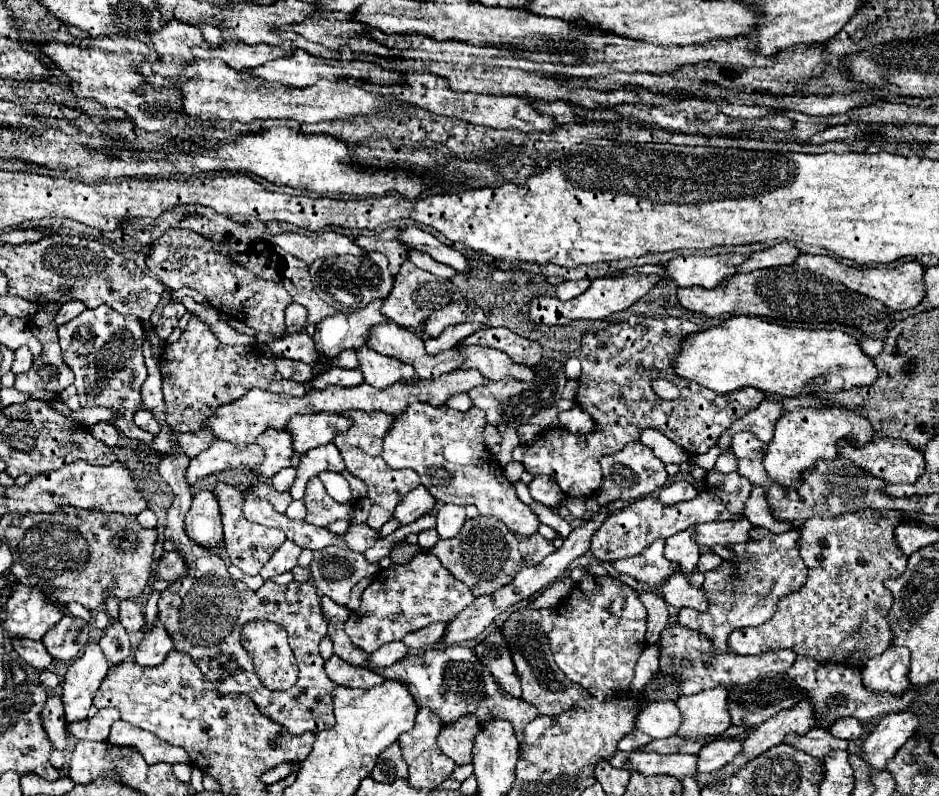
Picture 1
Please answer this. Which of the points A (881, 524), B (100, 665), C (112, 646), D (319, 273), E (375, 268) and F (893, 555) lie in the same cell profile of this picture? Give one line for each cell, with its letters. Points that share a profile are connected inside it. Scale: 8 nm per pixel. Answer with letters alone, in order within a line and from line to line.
A F
B
C
D E

